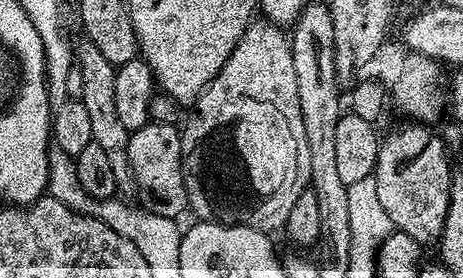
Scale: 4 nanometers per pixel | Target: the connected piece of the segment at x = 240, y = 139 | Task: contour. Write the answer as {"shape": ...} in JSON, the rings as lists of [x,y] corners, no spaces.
{"shape":[[[269,21],[251,22],[246,32],[240,37],[236,49],[224,61],[220,73],[207,85],[193,104],[194,116],[181,128],[182,137],[182,172],[186,175],[186,201],[189,210],[198,214],[202,221],[224,223],[228,227],[251,227],[257,231],[274,233],[274,230],[285,228],[288,213],[292,213],[292,205],[296,205],[296,197],[310,187],[312,173],[312,156],[308,153],[308,137],[304,133],[304,117],[300,113],[300,93],[296,93],[296,65],[292,57],[292,49],[287,32]]]}

